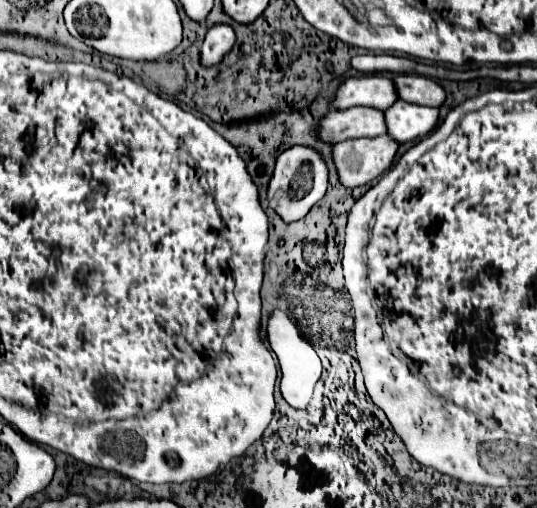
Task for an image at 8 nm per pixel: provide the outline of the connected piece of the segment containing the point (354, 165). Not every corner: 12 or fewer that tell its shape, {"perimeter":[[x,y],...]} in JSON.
{"perimeter":[[390,135],[334,145],[346,187],[388,171],[400,143]]}

